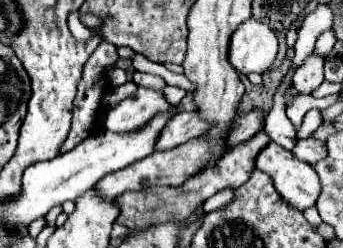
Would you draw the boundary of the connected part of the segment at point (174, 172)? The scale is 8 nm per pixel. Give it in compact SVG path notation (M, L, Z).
M194 140L188 144L182 144L174 150L168 152L154 152L138 162L132 162L130 166L110 172L106 174L102 180L96 182L94 192L98 196L102 196L104 200L114 200L116 196L120 196L126 190L144 190L148 186L182 186L186 178L190 178L192 174L196 174L206 162L210 160L210 152L204 140Z

